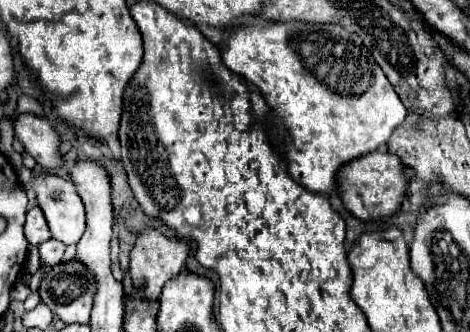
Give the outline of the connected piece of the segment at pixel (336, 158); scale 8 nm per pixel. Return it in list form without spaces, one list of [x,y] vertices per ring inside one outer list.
[[[304,21],[236,25],[220,45],[220,55],[230,71],[242,75],[248,83],[258,87],[260,95],[270,107],[264,125],[268,129],[272,129],[272,125],[276,127],[278,135],[274,135],[274,141],[282,141],[282,149],[286,149],[288,173],[294,177],[294,181],[314,193],[334,193],[338,189],[336,171],[354,157],[384,147],[392,131],[406,117],[404,103],[370,51],[364,47],[362,39],[356,33],[348,33],[340,25],[310,25]]]

